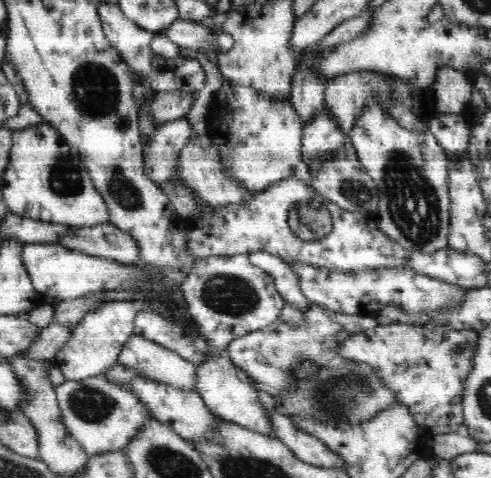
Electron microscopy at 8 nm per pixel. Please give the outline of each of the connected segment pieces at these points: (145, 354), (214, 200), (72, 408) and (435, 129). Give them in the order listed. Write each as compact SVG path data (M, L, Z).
M130 335L117 362L147 379L195 390L197 365L146 337Z
M208 134L192 136L179 154L177 170L179 170L180 179L210 207L230 203L249 203L257 194L244 189L242 185L238 185L234 179L230 179L228 174L225 174L223 168L220 168L220 162L216 158L216 147L213 144L214 140L210 136L208 138Z
M103 375L84 380L65 380L55 387L63 425L90 456L117 452L129 444L139 428L152 419L142 404L126 388L108 382Z
M438 115L429 122L429 131L437 138L451 163L466 156L471 128L462 115Z

